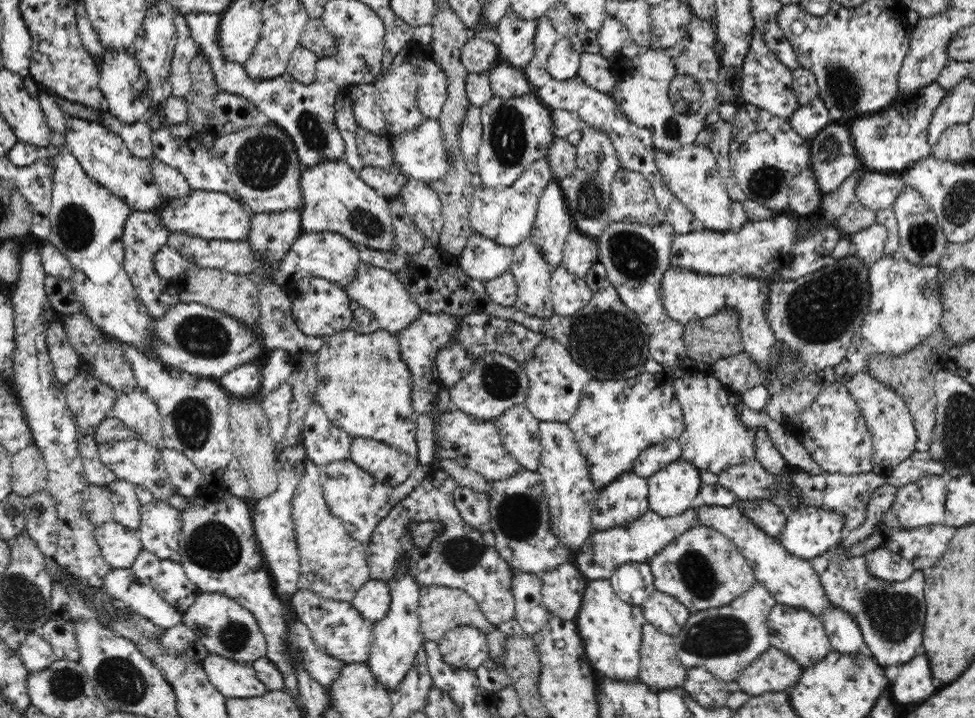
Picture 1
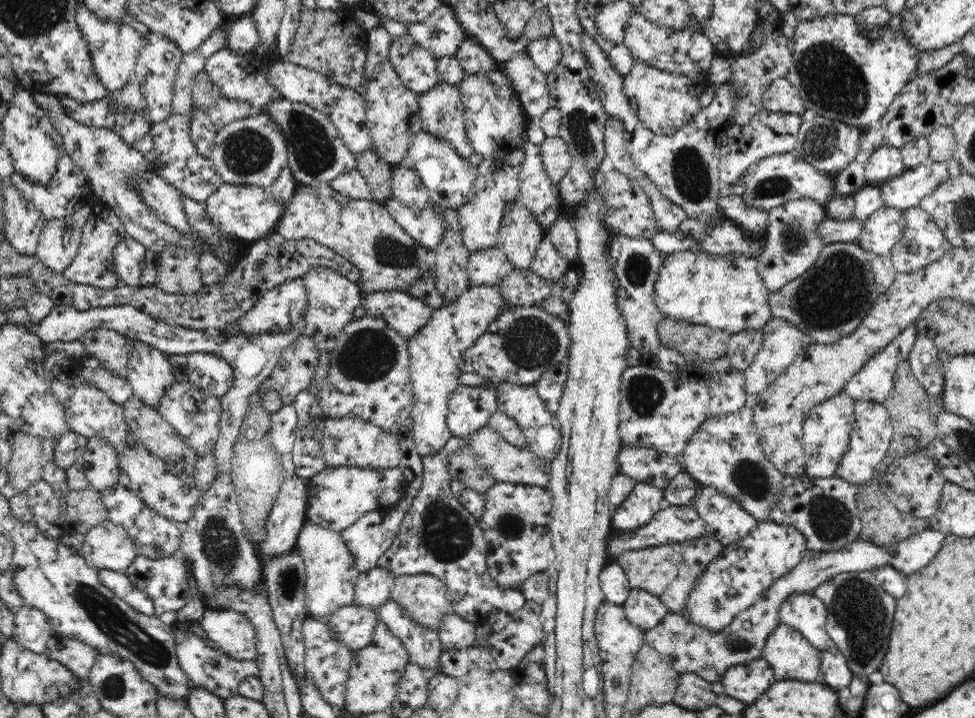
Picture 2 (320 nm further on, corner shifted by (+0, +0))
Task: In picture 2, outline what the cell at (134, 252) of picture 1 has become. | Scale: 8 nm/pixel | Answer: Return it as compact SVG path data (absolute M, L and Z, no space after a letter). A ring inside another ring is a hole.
M104 202L93 204L87 222L83 227L78 253L70 266L62 272L63 276L68 281L89 284L102 289L112 289L124 285L113 277L113 272L107 268L107 265L113 262L111 249L126 238L128 238L128 235L121 220L118 219L118 216L108 204Z

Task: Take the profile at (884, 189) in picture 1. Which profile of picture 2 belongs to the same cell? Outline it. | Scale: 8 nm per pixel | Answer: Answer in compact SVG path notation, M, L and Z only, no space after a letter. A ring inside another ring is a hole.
M929 161L907 169L900 176L878 185L885 200L884 205L902 210L918 207L925 196L945 183L945 177L954 169L952 164L940 161Z

